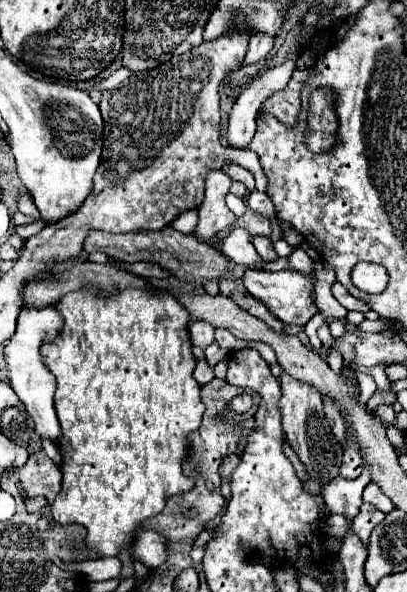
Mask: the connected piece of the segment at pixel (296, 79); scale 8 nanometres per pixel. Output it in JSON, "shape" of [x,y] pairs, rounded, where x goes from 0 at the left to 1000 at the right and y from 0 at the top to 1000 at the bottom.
{"shape":[[[722,120],[722,130],[713,133],[713,144],[683,157],[673,157],[673,164],[663,164],[663,171],[654,171],[654,177],[644,177],[649,191],[663,191],[673,198],[683,198],[683,204],[693,204],[698,211],[727,211],[732,204],[732,191],[737,191],[737,150],[752,137],[752,130],[762,130],[767,120]]]}

